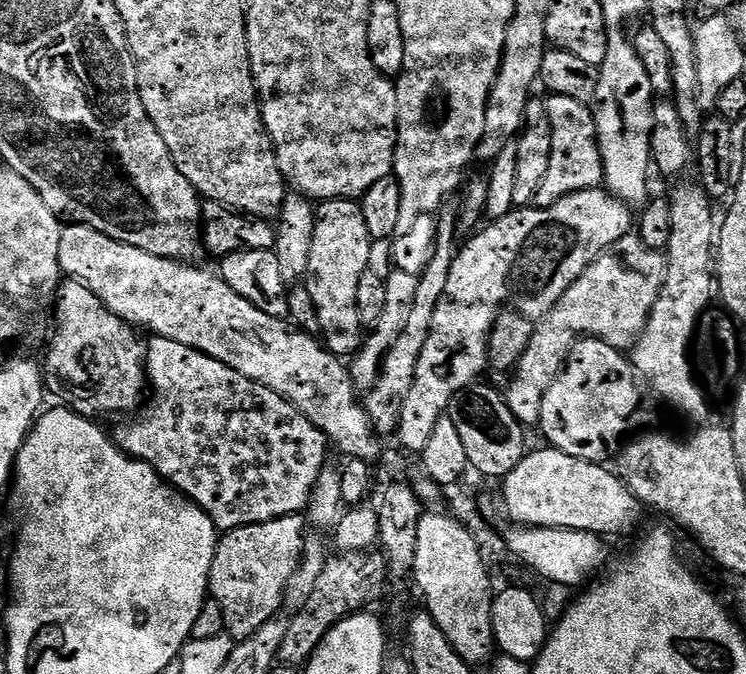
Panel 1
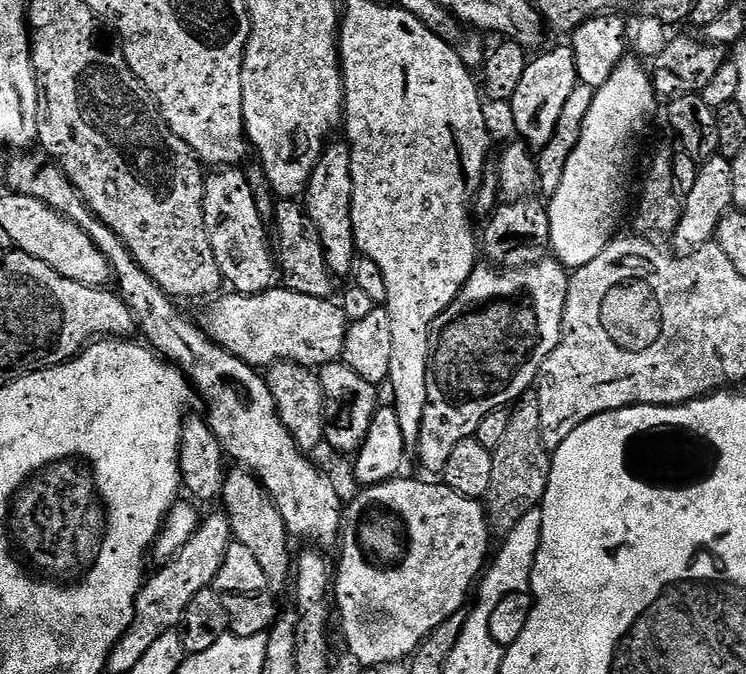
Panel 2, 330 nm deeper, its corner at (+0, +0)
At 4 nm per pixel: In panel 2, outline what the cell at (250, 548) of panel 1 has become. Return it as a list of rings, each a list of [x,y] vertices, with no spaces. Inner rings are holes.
[[[232,543],[226,550],[222,570],[218,570],[214,585],[217,594],[222,598],[222,606],[228,611],[228,626],[233,636],[253,636],[265,634],[276,623],[278,607],[277,597],[272,591],[270,582],[266,582],[266,573],[254,558],[247,546]]]

